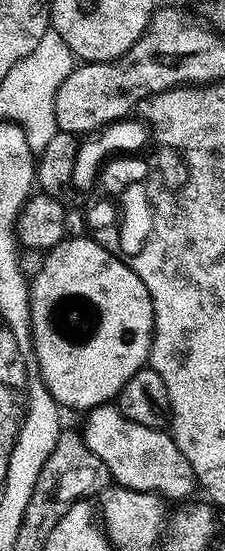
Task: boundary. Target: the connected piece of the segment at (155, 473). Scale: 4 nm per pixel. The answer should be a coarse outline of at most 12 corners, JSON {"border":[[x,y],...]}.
{"border":[[115,404],[87,410],[86,447],[121,489],[183,502],[194,467],[171,432]]}

